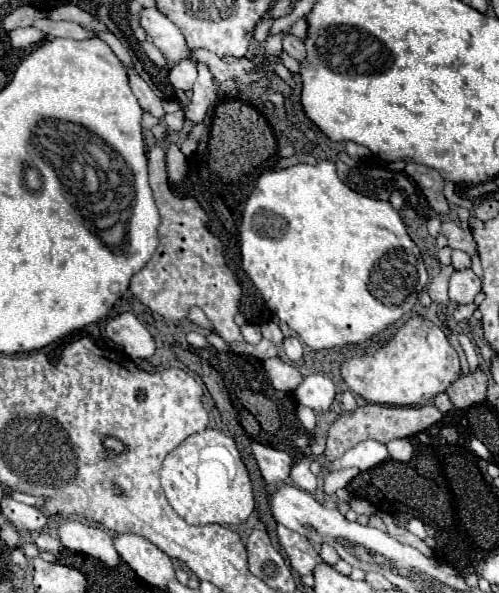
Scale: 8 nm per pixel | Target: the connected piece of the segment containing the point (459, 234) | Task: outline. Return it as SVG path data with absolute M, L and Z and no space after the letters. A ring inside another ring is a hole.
M445 220L445 222L443 222L443 228L441 228L441 234L447 236L451 248L459 248L459 250L463 250L463 252L467 252L467 254L471 254L471 256L477 254L477 246L475 246L475 240L473 240L471 232L469 232L469 230L465 232L465 230L463 230L461 226L457 226L455 222Z

